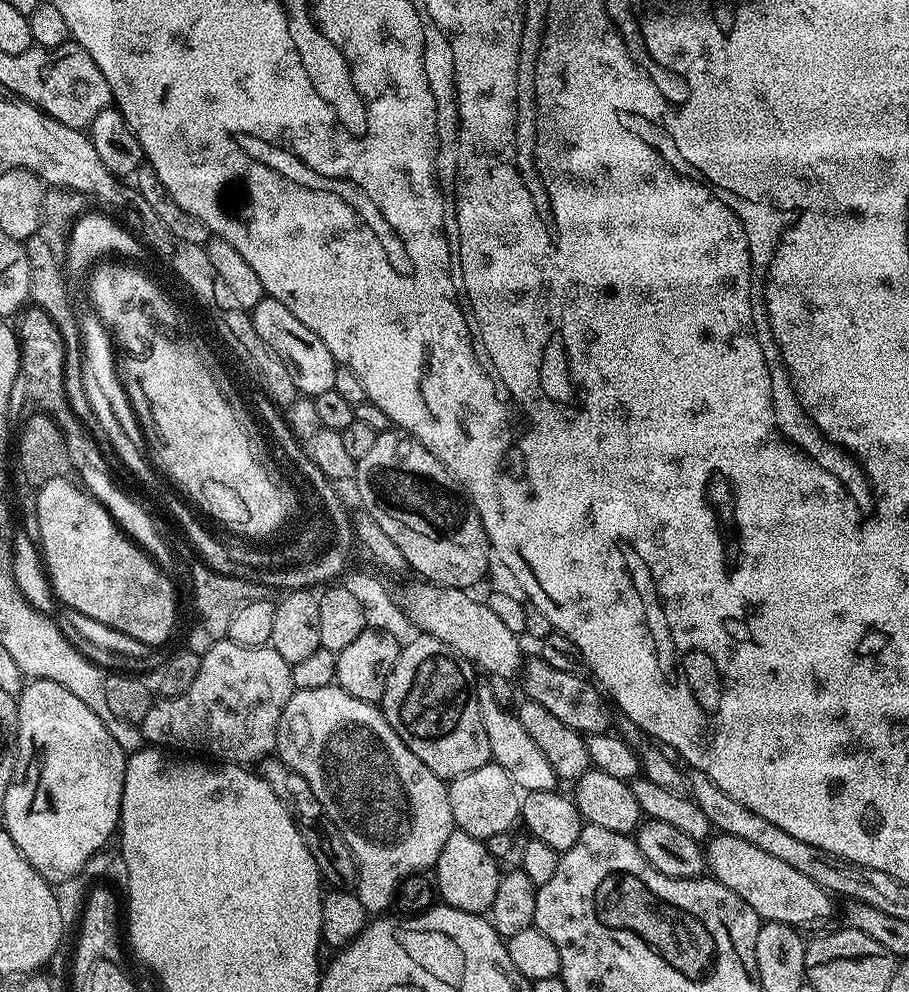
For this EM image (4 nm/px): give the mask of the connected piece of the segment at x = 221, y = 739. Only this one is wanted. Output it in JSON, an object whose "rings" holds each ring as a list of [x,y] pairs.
{"rings":[[[225,638],[214,646],[210,646],[206,654],[200,657],[198,675],[194,677],[194,682],[190,682],[190,690],[186,690],[177,696],[165,696],[163,698],[153,699],[150,710],[146,713],[146,718],[138,727],[145,741],[152,746],[163,746],[168,750],[180,750],[176,748],[185,748],[185,750],[188,751],[185,753],[203,754],[205,757],[211,758],[216,762],[227,762],[229,764],[239,764],[241,766],[256,766],[269,759],[276,751],[276,731],[278,730],[278,722],[282,718],[282,710],[286,710],[286,702],[290,702],[293,691],[292,665],[286,662],[286,658],[282,658],[282,654],[278,654],[278,650],[274,650],[271,646],[238,646],[238,642]]]}

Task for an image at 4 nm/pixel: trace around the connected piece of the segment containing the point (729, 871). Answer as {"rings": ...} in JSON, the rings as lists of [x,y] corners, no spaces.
{"rings":[[[716,834],[711,837],[711,844],[712,852],[710,848],[710,855],[706,860],[706,868],[711,879],[722,882],[722,886],[734,890],[734,894],[738,894],[738,898],[742,898],[742,902],[754,906],[754,910],[760,915],[761,921],[773,920],[783,924],[801,926],[800,924],[812,924],[815,920],[831,918],[833,897],[825,888],[818,886],[818,882],[806,878],[806,874],[802,874],[802,870],[794,870],[794,866],[789,866],[787,862],[781,862],[780,859],[765,854],[763,850],[758,850],[758,846],[745,842],[743,838]]]}

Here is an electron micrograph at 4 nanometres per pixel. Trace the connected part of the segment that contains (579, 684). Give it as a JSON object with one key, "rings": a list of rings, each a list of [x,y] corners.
{"rings":[[[539,658],[531,660],[527,661],[522,670],[522,680],[525,680],[522,692],[527,699],[538,702],[538,706],[546,706],[546,710],[550,710],[554,718],[566,722],[566,726],[581,734],[608,732],[611,729],[613,709],[605,693],[591,679],[583,675],[575,676],[565,674],[562,670],[554,670],[545,660]]]}

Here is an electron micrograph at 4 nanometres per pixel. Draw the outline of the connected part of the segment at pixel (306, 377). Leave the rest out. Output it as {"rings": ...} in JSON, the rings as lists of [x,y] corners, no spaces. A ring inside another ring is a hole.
{"rings":[[[265,295],[263,300],[258,302],[258,306],[250,309],[252,325],[254,330],[258,330],[258,338],[282,358],[286,370],[290,370],[290,378],[294,378],[297,389],[305,396],[317,396],[326,394],[334,386],[334,374],[338,367],[335,358],[326,350],[326,342],[314,334],[314,330],[309,330],[307,326],[302,326],[282,302],[278,302],[270,295]]]}

